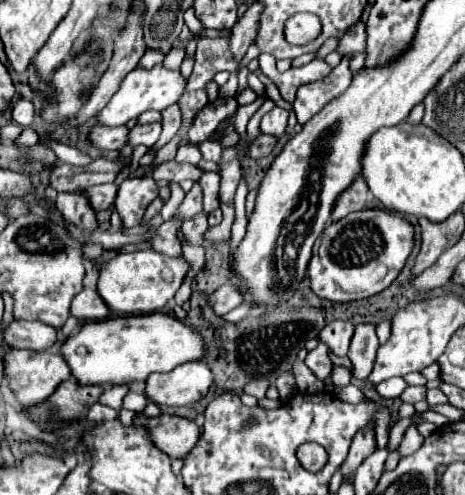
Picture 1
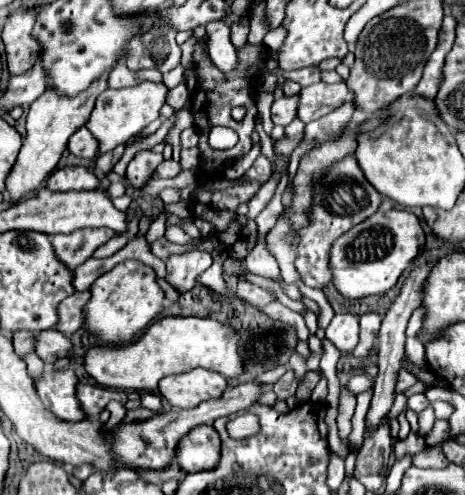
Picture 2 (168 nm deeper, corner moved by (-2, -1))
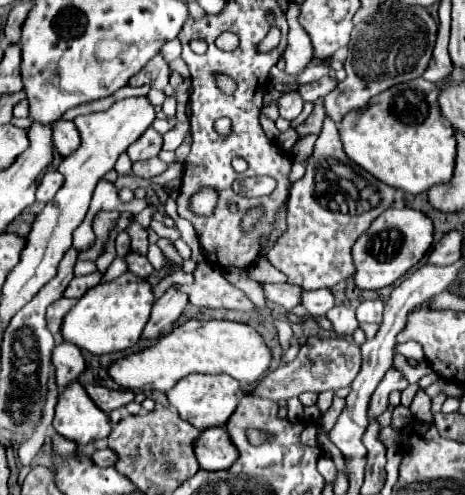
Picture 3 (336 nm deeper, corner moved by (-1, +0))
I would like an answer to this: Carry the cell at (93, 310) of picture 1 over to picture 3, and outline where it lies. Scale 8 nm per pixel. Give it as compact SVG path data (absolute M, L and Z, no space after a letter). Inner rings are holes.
M59 298L57 302L53 302L49 308L47 308L47 328L53 336L59 336L59 330L61 330L61 322L63 322L63 316L71 310L71 306L75 306L77 300L69 300L69 298Z

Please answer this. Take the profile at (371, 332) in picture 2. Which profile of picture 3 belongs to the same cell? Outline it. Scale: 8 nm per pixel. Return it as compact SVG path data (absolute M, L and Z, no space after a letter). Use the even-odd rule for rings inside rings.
M365 300L357 306L357 320L359 322L381 322L383 316L383 302L381 300Z

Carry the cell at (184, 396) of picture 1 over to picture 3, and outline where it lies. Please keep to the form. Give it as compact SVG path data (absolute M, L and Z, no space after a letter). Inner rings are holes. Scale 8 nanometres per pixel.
M189 374L181 378L171 392L167 392L169 404L179 412L183 420L193 424L197 430L207 430L211 426L225 426L229 418L233 416L237 404L239 404L239 394L243 392L243 386L225 374Z

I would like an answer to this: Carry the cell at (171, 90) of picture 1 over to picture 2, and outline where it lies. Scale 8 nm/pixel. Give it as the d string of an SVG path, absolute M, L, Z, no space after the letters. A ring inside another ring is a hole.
M142 81L134 87L124 87L124 89L106 89L98 99L96 107L92 109L92 115L86 123L86 127L92 131L92 135L100 143L100 153L114 149L120 143L126 143L132 135L142 131L146 125L150 125L154 119L160 115L160 107L166 103L166 93L168 87L160 81Z

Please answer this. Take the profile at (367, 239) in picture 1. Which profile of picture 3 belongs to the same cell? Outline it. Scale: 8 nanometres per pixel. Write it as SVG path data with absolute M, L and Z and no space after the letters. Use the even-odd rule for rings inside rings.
M389 208L385 210L371 228L355 242L355 284L361 290L381 290L399 280L407 270L417 266L433 244L433 220L413 208Z

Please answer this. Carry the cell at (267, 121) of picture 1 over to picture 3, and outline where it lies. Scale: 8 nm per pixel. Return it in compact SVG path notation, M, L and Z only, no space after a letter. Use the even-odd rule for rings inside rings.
M289 92L279 98L279 112L281 112L281 118L285 120L297 118L301 114L301 108L303 108L303 100L297 92Z

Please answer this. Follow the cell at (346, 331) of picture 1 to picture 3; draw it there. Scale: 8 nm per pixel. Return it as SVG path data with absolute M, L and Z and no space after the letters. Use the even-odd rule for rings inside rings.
M333 306L329 312L327 312L327 318L333 322L333 326L335 326L335 332L339 334L339 336L351 336L355 330L357 330L357 326L359 326L359 322L357 322L357 318L355 318L355 310L351 310L349 306Z

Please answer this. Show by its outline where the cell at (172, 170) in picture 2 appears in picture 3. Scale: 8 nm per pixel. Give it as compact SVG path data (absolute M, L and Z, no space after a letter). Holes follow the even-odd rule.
M151 158L151 160L143 160L143 162L135 162L131 170L133 170L135 176L141 176L141 178L153 178L153 176L165 172L165 170L167 170L167 164L161 162L159 158Z

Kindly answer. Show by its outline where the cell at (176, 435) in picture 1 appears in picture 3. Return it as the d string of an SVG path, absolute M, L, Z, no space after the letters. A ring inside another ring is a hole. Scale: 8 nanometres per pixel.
M211 428L195 440L195 456L203 470L227 470L235 464L239 452L225 428Z

